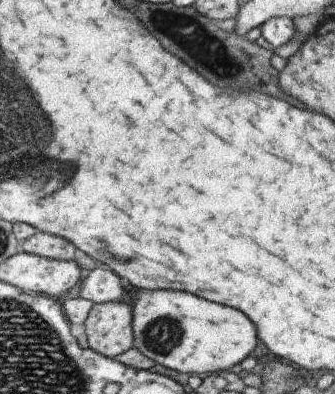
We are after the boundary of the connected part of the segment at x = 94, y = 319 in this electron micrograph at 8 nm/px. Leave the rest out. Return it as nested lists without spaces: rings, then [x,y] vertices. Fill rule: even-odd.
[[[130,303],[94,304],[84,321],[88,348],[103,357],[116,358],[134,347]]]

